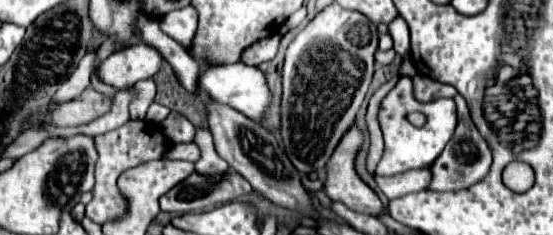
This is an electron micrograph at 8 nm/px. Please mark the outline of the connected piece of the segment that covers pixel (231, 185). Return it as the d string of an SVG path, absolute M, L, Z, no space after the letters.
M234 169L226 173L202 175L192 171L186 181L172 187L166 195L160 197L160 209L168 213L190 213L204 211L216 203L226 203L236 199L242 193L250 193L252 187L246 179L240 177Z

